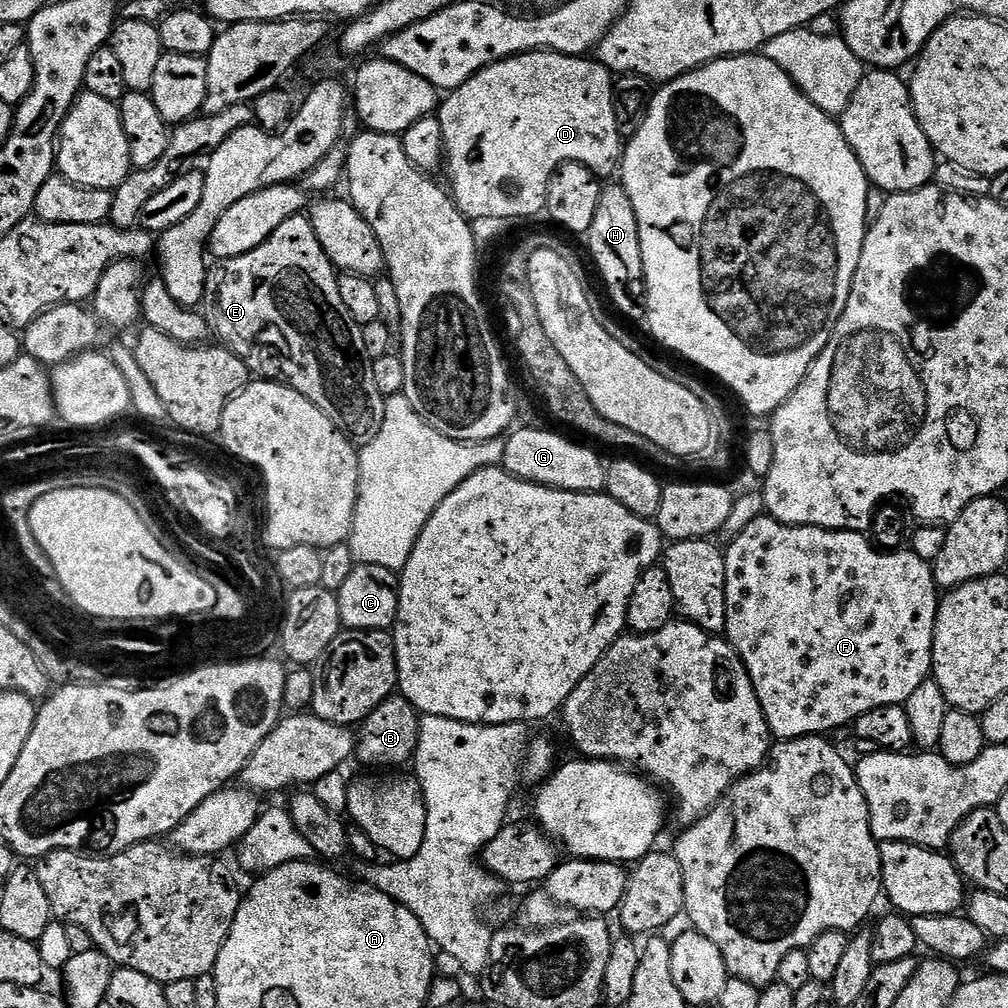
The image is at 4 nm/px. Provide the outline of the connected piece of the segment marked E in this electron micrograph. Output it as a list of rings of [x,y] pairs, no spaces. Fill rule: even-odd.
[[[304,214],[291,216],[289,220],[282,222],[282,226],[278,226],[278,230],[274,230],[274,234],[270,234],[270,238],[266,238],[266,242],[262,242],[262,246],[258,246],[238,258],[221,260],[215,266],[208,269],[202,303],[202,315],[208,321],[211,335],[213,337],[217,336],[220,339],[217,341],[223,347],[229,348],[248,367],[249,373],[253,377],[262,380],[274,380],[277,384],[284,384],[287,388],[298,390],[298,394],[302,394],[302,398],[314,402],[314,406],[318,406],[318,410],[322,410],[322,414],[326,414],[326,418],[330,418],[332,425],[351,444],[354,446],[369,444],[377,436],[378,430],[382,430],[386,398],[382,394],[378,394],[378,386],[374,386],[372,365],[366,358],[364,347],[362,346],[362,327],[354,322],[354,318],[350,318],[350,310],[346,310],[342,297],[338,295],[338,282],[336,281],[338,270],[330,262],[326,250],[322,250],[322,242],[318,242],[318,234],[314,234],[314,226],[311,219]]]

